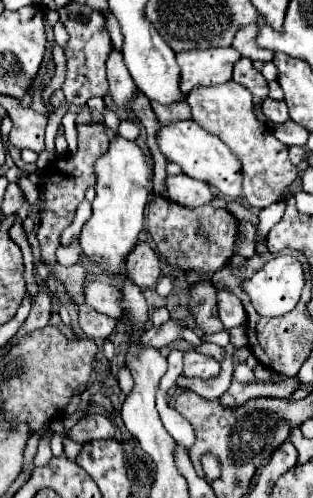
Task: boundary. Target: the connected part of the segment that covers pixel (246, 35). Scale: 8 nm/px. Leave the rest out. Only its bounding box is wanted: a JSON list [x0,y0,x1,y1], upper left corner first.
[231,24,275,62]

